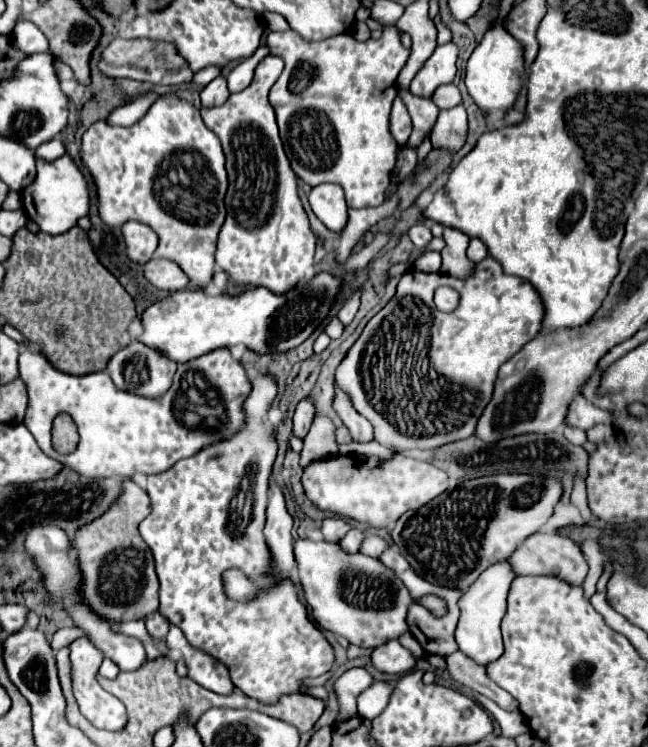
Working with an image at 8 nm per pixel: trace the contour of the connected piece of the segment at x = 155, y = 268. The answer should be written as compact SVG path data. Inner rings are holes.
M153 257L149 263L143 265L143 275L153 287L161 291L181 291L189 285L185 273L173 261L157 257Z

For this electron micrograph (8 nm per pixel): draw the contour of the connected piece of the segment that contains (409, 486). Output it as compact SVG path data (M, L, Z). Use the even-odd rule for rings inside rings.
M359 453L333 455L307 465L301 481L305 495L321 511L329 511L375 529L391 529L403 513L423 507L447 489L445 471L431 463L409 459L401 453L395 453L389 459Z

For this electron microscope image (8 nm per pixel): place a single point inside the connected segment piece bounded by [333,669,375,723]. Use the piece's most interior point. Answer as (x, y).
(347, 687)

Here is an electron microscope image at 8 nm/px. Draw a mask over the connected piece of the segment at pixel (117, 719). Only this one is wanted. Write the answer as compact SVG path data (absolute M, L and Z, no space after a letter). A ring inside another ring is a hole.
M85 637L75 639L69 645L69 657L71 657L71 679L73 679L73 695L77 699L77 705L81 709L81 713L99 729L121 729L125 725L125 707L123 703L113 697L111 693L107 693L99 681L97 681L97 673L99 673L99 665L103 661L103 655L99 653L99 649L95 649L95 645L91 645L91 641L87 641Z

